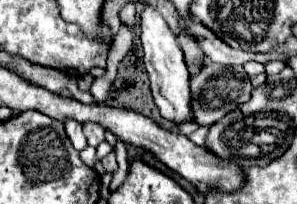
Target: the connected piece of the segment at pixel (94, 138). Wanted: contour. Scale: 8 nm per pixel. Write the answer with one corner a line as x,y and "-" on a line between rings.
84,124
84,136
88,140
88,146
98,146
100,142
104,142
104,130
98,128
98,124

